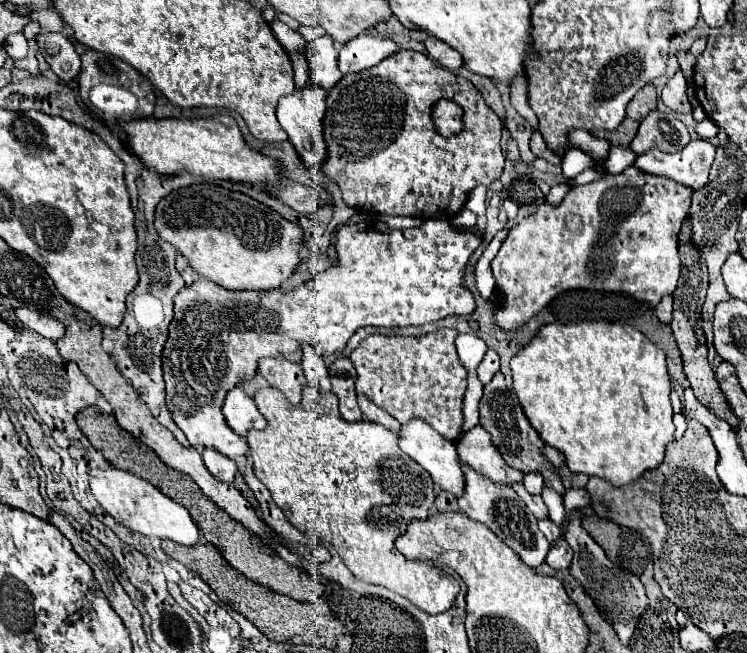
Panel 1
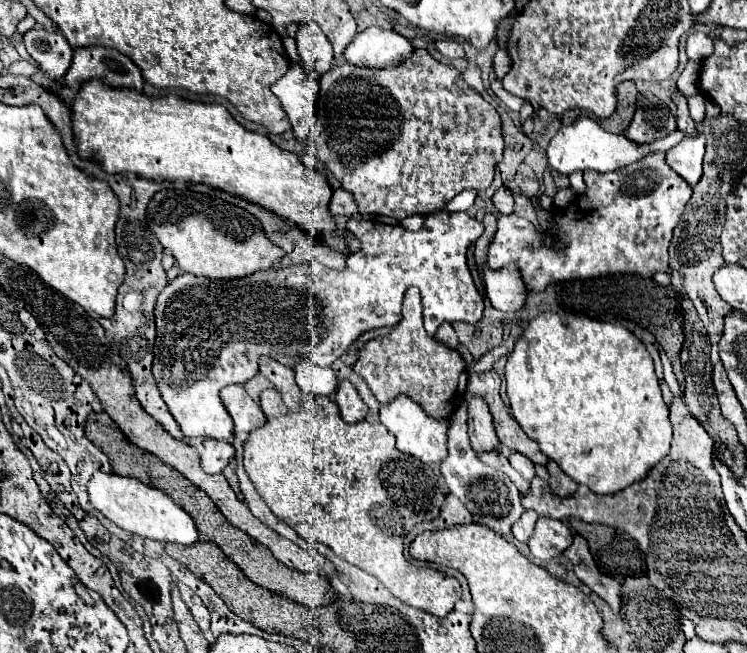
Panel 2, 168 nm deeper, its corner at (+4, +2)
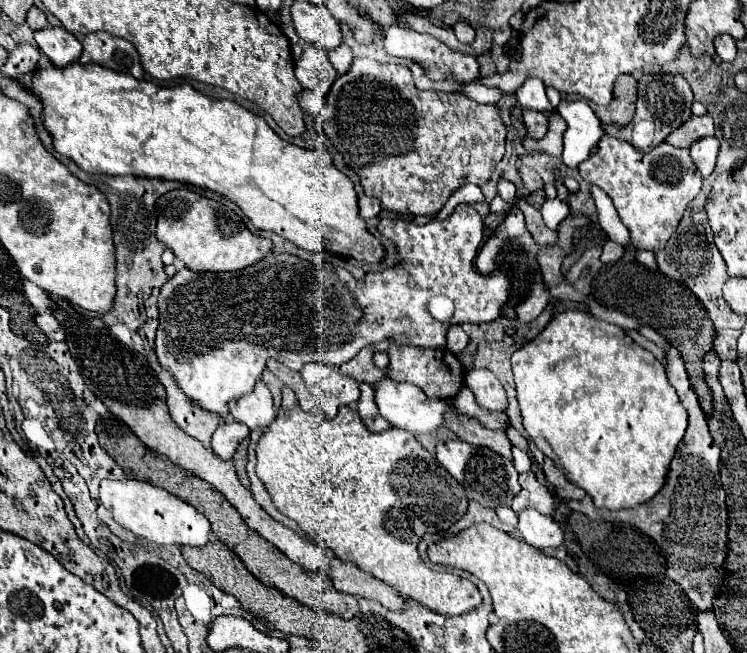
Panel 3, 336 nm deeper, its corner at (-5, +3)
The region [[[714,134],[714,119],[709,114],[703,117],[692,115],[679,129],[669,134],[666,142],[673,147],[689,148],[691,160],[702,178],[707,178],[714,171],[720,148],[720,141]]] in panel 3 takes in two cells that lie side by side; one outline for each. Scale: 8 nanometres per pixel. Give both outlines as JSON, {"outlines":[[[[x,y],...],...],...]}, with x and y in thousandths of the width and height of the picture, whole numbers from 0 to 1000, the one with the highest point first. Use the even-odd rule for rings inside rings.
{"outlines":[[[[944,175],[941,179],[926,176],[909,198],[897,204],[892,217],[901,225],[924,227],[925,221],[941,210],[956,208],[956,182]]],[[[957,208],[934,213],[924,222],[925,245],[938,263],[940,273],[946,273],[954,265],[964,227],[964,216]]]]}

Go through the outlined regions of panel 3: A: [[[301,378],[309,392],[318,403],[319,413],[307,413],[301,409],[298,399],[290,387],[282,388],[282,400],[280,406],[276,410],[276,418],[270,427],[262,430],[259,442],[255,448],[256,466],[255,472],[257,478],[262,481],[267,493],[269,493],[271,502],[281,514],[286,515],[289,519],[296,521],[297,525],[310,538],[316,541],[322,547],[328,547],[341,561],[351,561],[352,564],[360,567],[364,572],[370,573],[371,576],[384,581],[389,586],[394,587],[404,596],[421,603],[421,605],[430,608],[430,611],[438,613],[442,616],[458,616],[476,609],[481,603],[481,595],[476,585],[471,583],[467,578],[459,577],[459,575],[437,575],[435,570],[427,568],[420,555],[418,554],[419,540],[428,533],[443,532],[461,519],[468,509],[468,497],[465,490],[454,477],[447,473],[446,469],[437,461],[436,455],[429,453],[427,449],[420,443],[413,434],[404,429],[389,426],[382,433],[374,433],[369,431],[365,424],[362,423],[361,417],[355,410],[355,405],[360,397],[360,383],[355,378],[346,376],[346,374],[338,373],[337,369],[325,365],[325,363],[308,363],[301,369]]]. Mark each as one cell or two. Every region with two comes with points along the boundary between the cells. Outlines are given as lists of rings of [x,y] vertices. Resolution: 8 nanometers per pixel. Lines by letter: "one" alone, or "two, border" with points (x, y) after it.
A: two, border (354, 407), (343, 405), (335, 416), (331, 418), (327, 418), (319, 413)

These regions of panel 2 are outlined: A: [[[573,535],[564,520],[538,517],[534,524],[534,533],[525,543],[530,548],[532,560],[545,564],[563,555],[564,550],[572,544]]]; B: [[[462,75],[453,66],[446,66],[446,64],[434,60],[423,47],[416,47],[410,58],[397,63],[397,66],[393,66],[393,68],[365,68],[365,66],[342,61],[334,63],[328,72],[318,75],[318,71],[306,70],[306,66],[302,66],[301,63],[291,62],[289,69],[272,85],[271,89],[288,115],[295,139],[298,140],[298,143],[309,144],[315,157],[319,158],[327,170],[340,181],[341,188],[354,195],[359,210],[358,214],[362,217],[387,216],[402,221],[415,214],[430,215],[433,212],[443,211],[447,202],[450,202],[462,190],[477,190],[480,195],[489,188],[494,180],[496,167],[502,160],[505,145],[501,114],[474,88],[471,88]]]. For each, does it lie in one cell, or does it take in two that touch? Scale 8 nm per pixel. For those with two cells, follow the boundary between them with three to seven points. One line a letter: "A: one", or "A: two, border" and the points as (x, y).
A: one
B: two, border (321, 75), (320, 86), (313, 101), (314, 123), (307, 136), (307, 142)

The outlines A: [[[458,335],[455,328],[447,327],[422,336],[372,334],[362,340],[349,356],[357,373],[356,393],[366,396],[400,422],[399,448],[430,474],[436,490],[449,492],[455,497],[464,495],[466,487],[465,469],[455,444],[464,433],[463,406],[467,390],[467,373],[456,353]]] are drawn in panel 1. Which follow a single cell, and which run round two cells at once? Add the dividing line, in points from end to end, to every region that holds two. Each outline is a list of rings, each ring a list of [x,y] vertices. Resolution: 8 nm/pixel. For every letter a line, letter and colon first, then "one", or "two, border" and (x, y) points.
A: two, border (402, 425), (411, 419), (419, 418), (454, 442)

